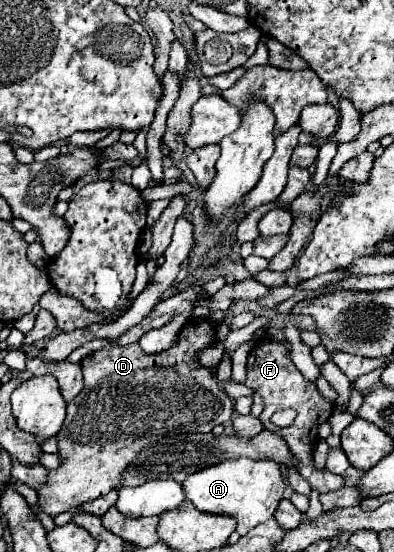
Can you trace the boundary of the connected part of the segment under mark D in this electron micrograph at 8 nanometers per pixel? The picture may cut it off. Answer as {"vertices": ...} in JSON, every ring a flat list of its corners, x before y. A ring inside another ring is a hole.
{"vertices":[[209,318,187,322,179,332,179,340,169,350,159,354,145,354,141,346,133,342,127,346,113,344,101,348,81,360,85,386,79,392,79,398,73,398,73,402,67,404,67,418,57,434,59,456,63,458,63,464,49,472,47,484,39,490,39,506,47,514,57,516,119,488,131,462,141,454,143,448,155,444,161,436,177,432,211,432,217,424,231,420,233,402,221,390,215,372,199,366,199,362,191,356,215,342,213,332,217,332,217,326,209,322]]}

